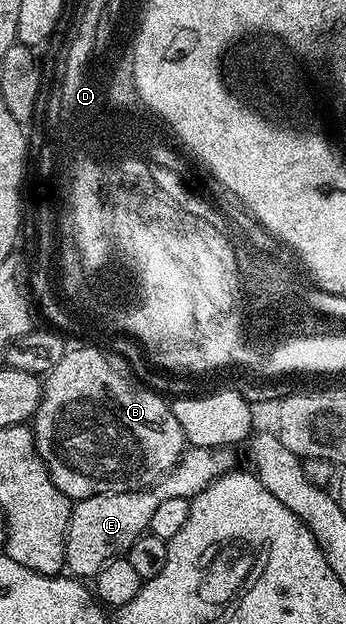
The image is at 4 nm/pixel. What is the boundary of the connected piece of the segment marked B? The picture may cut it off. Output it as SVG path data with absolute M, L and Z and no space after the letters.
M80 346L77 350L68 348L62 360L55 364L54 368L46 374L42 385L44 391L40 397L40 403L35 414L30 419L30 429L32 437L36 440L36 451L44 466L48 469L48 474L54 480L58 492L62 492L69 500L79 500L89 498L95 494L112 494L114 492L126 492L127 490L146 490L156 485L160 479L165 478L176 465L179 464L180 458L184 455L186 443L184 433L178 420L174 416L169 399L163 398L160 394L155 394L148 386L139 386L132 379L132 370L116 354L107 354L104 350L99 350L96 346Z

